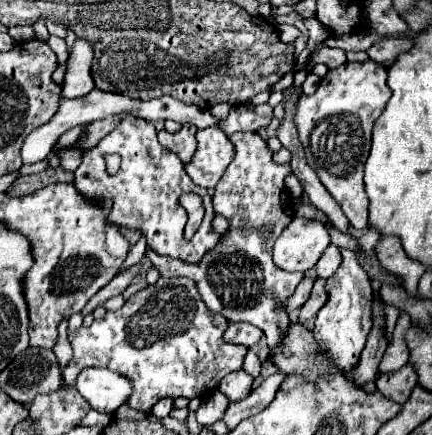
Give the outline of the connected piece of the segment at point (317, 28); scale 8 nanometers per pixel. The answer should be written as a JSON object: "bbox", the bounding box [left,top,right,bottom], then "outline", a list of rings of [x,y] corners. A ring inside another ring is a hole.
{"bbox":[297,17,330,63],"outline":[[[315,17],[305,19],[305,26],[310,34],[309,40],[305,50],[298,56],[297,63],[306,63],[315,46],[330,36],[329,29],[323,27],[324,25],[315,19]]]}

